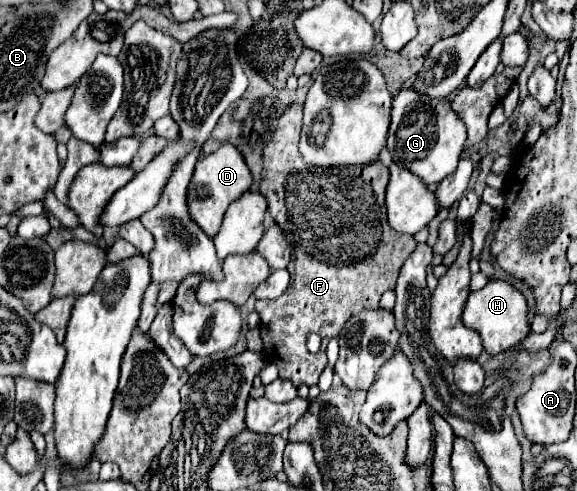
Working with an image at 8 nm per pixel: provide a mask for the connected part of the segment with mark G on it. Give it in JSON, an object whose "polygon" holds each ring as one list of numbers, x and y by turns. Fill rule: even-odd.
{"polygon":[[412,87,402,89,394,97,392,123,388,133,388,151,392,161,408,171,414,171,424,183,440,183,446,175,456,169,460,153,466,145,466,125,452,109,446,97,428,97]]}

